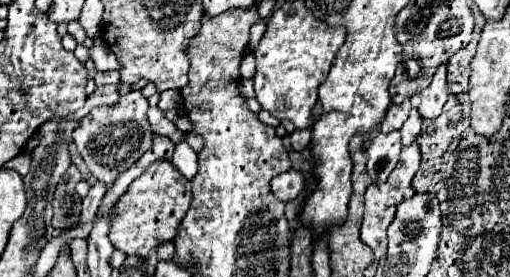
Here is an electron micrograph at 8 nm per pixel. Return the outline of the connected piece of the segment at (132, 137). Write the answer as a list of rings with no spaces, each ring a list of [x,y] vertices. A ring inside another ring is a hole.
[[[133,90],[119,96],[119,102],[113,106],[97,106],[95,112],[89,112],[73,132],[79,154],[83,156],[89,172],[111,186],[119,174],[123,174],[145,150],[151,148],[153,130],[147,120],[149,102],[141,90]]]

